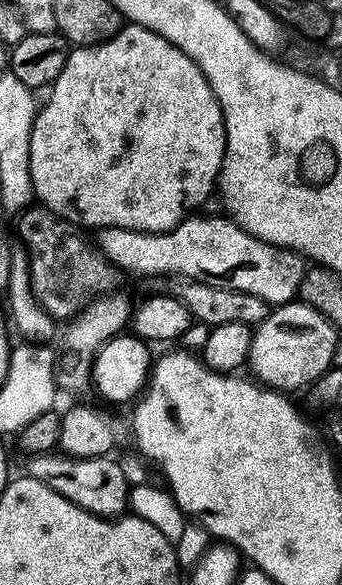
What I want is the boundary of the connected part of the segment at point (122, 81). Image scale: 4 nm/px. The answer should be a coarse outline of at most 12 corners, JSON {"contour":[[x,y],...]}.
{"contour":[[126,23],[38,107],[31,182],[82,229],[169,232],[214,195],[199,66]]}

